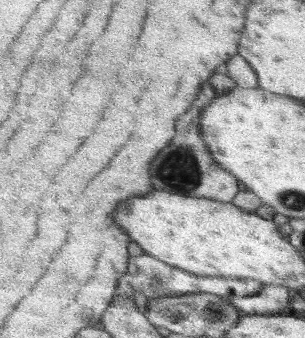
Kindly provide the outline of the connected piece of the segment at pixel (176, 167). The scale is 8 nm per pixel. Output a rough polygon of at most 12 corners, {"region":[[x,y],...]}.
{"region":[[204,85],[179,137],[153,161],[157,189],[231,203],[241,180],[211,154]]}

